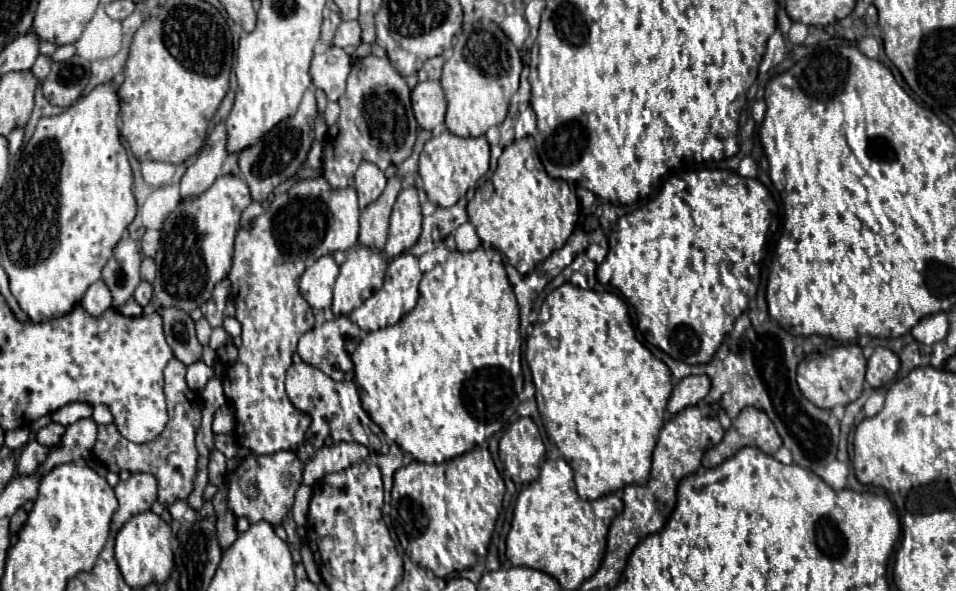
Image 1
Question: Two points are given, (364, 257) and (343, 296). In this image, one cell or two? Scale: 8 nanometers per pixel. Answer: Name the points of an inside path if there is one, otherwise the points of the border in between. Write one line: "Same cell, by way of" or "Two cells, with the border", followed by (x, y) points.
Same cell, by way of (353, 288)

